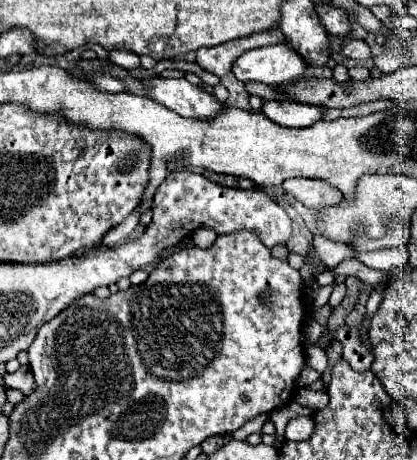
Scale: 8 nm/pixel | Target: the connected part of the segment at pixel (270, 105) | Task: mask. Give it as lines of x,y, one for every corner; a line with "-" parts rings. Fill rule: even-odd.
267,100
263,102
261,114
265,114
271,122
279,126
289,126
289,128
307,128
321,120
321,110
313,104
301,104
293,100

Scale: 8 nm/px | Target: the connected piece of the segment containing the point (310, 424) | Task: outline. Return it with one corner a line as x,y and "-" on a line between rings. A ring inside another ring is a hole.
297,416
287,424
285,430
285,440
293,440
293,442
301,442
301,440
309,440
309,436
313,436
315,432
315,422
313,418
307,416

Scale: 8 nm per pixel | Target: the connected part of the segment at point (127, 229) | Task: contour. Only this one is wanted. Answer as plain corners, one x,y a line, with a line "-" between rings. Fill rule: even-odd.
133,212
125,222
121,222
121,226
117,226
115,230
111,230
105,238
103,238
103,244
105,246
117,246
117,244
123,244
129,240
133,228
139,224
139,216
137,212

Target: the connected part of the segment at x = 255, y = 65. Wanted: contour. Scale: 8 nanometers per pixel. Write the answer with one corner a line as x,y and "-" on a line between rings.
287,44
255,48
239,56
231,68
237,80
261,84
291,84
305,76
307,62

